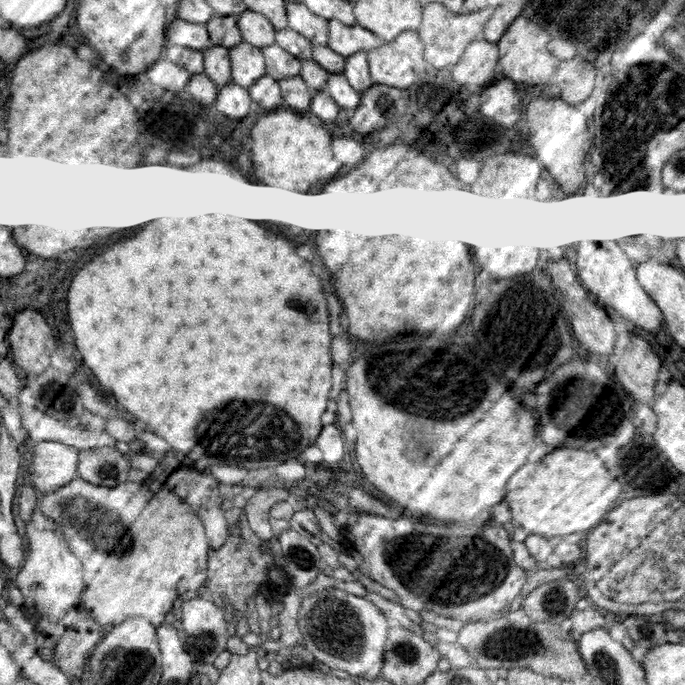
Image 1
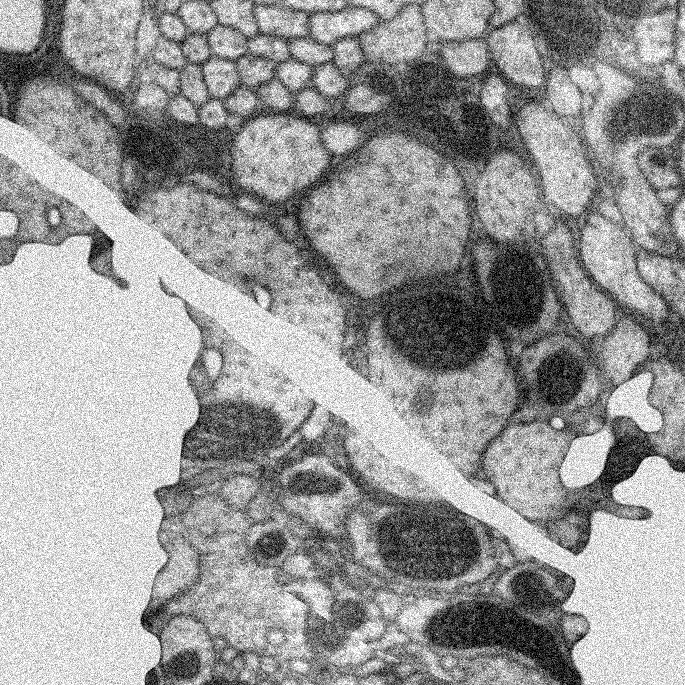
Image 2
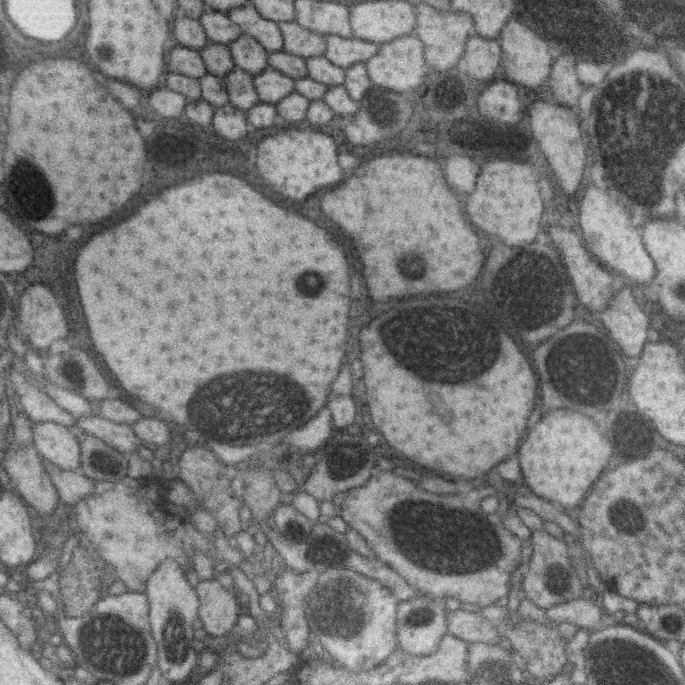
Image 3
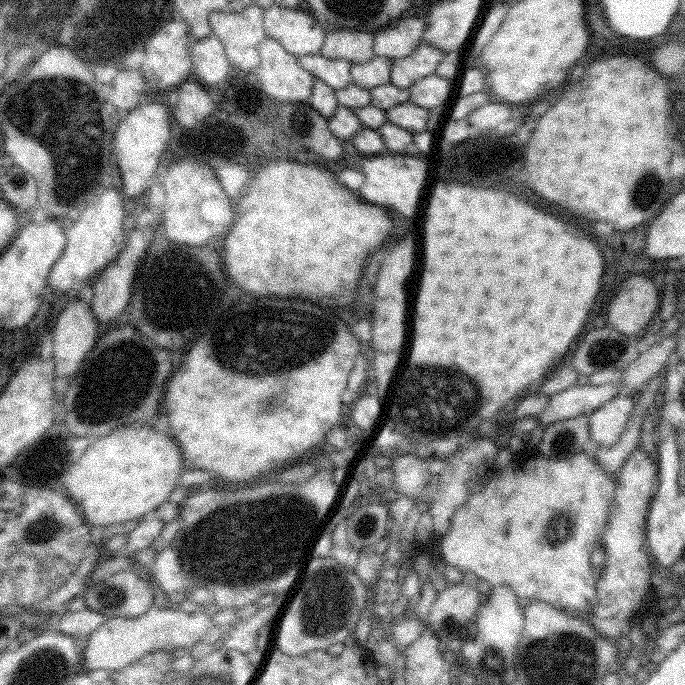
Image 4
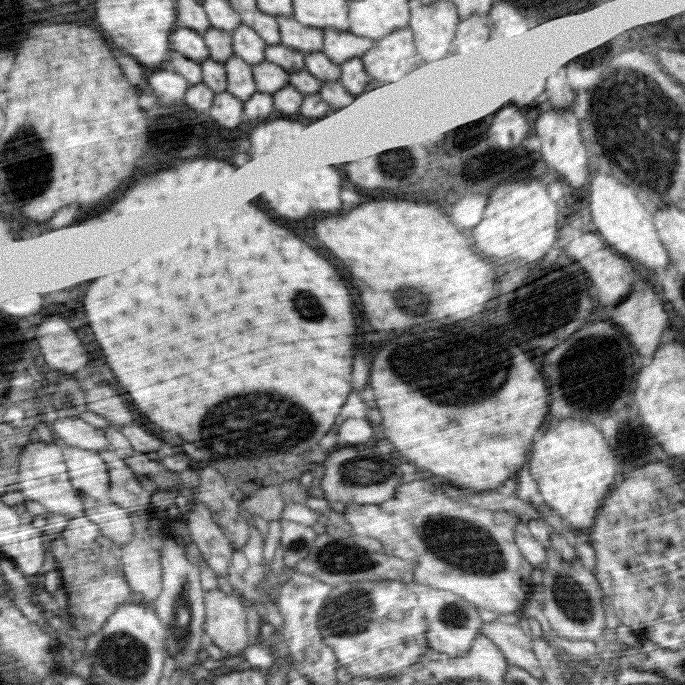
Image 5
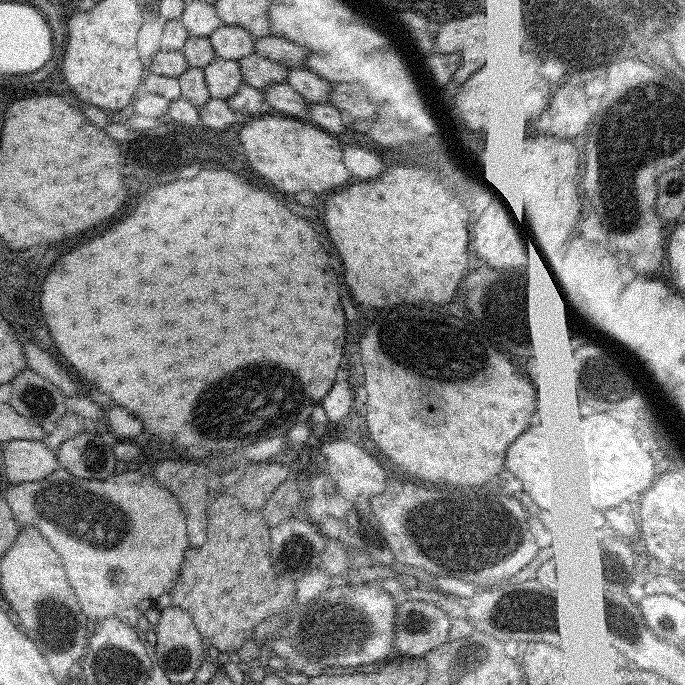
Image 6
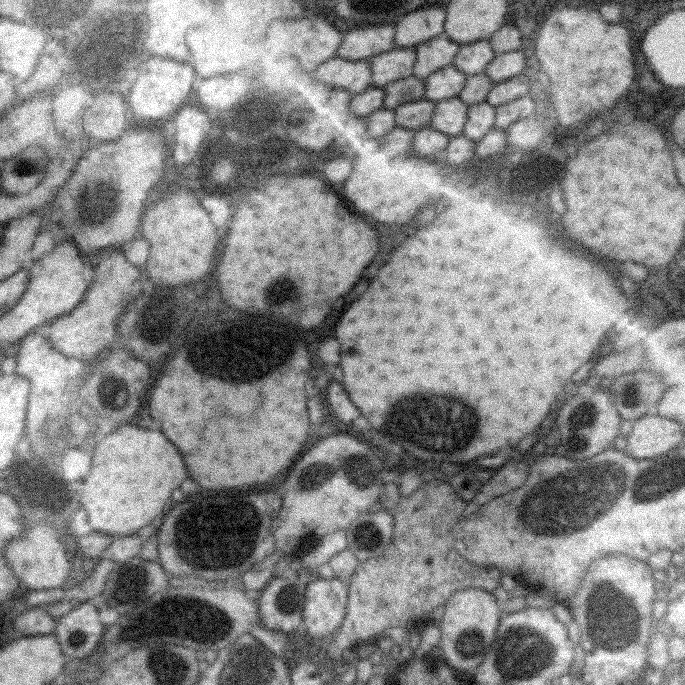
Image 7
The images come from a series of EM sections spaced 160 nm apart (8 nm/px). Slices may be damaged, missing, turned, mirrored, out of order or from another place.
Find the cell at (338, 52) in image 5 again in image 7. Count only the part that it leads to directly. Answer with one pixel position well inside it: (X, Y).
(354, 77)

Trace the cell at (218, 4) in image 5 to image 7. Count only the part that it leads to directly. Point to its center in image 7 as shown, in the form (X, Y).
(473, 58)

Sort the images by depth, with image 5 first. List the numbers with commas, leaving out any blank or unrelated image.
5, 3, 4, 1, 6, 2, 7

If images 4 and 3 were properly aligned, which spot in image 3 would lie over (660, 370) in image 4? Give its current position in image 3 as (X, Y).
(8, 393)

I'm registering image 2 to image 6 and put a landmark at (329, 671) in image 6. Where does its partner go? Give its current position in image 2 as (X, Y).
(324, 670)

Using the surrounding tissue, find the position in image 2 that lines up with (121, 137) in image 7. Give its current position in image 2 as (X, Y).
(551, 118)

